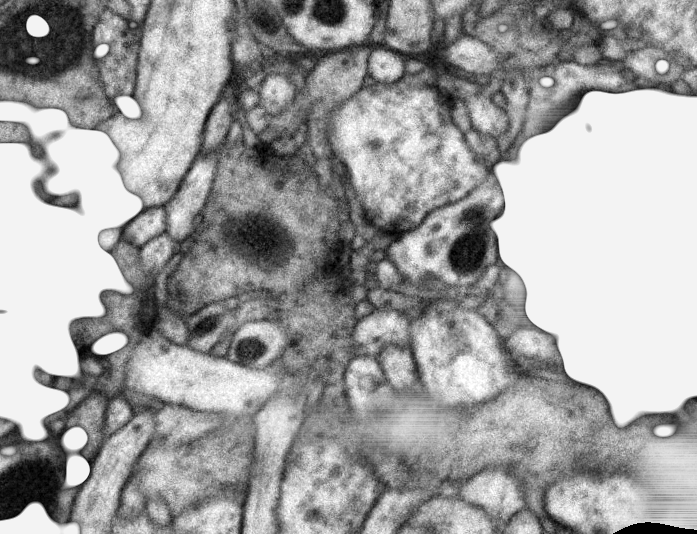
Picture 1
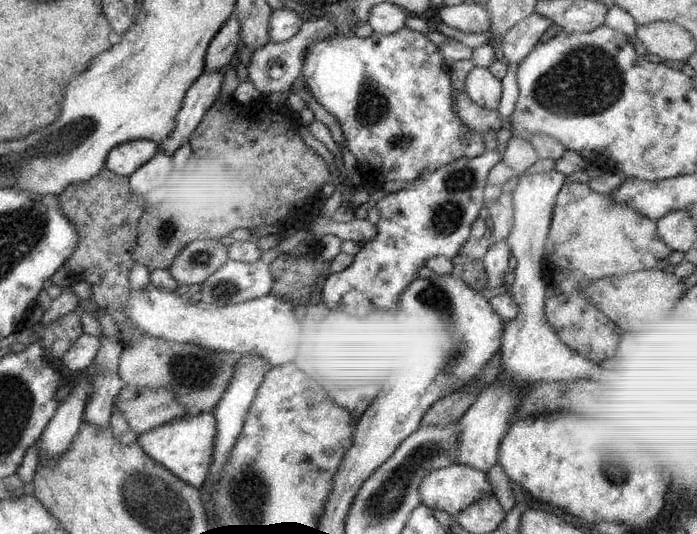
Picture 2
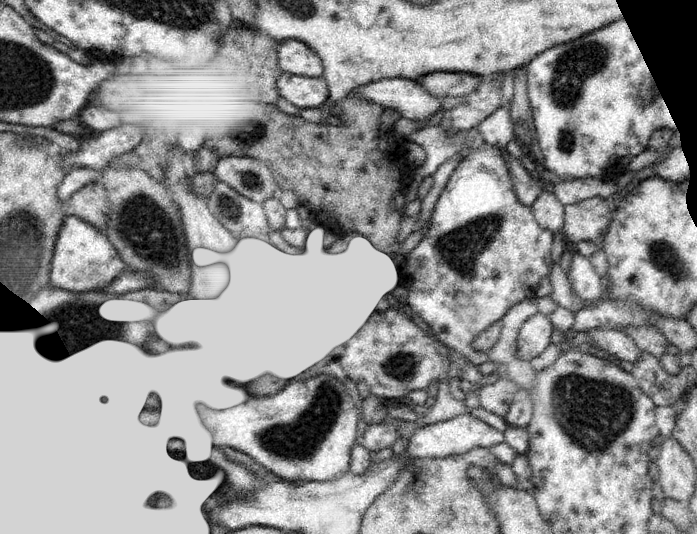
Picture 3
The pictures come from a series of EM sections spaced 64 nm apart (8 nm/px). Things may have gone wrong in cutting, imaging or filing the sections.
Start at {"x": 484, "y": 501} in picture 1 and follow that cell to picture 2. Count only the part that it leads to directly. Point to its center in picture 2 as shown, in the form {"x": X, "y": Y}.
{"x": 530, "y": 352}

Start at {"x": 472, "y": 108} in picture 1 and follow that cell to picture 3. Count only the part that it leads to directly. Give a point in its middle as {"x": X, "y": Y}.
{"x": 533, "y": 335}

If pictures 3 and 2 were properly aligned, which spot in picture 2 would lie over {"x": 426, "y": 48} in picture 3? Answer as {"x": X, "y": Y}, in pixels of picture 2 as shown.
{"x": 183, "y": 39}

